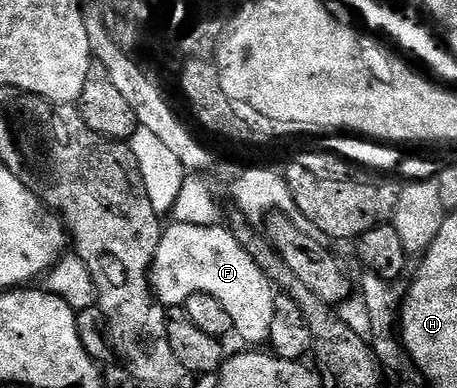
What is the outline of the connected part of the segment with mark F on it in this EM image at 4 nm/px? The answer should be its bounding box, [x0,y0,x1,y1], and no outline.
[150,223,276,342]

